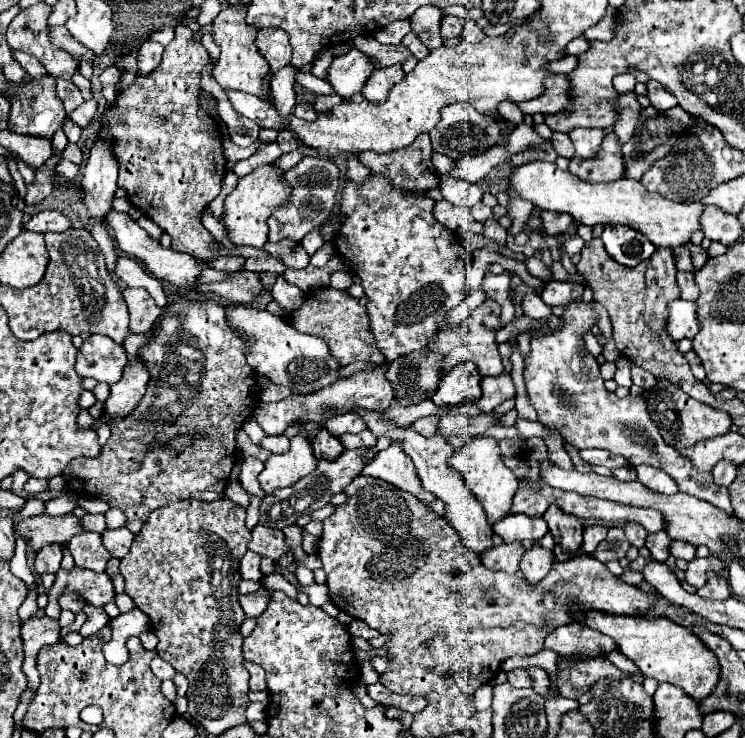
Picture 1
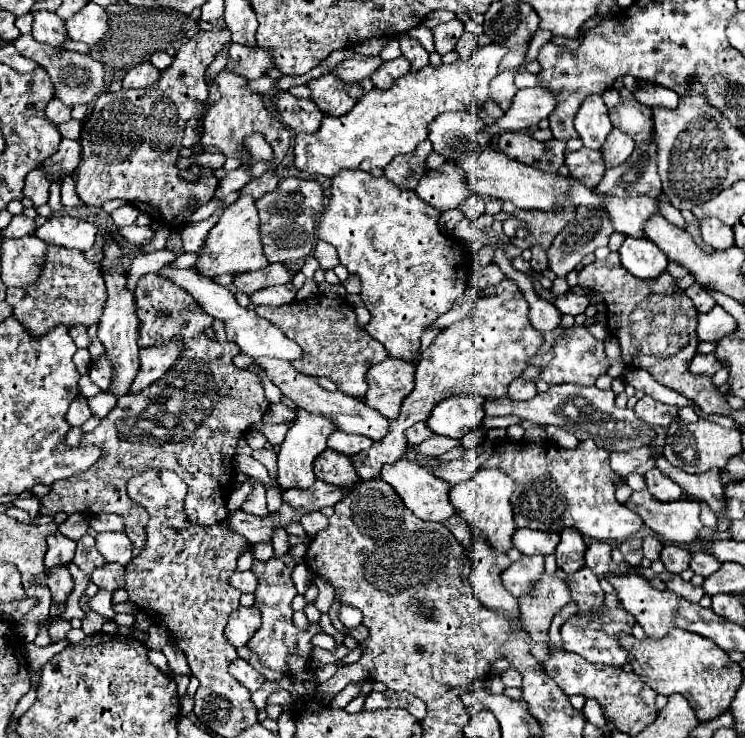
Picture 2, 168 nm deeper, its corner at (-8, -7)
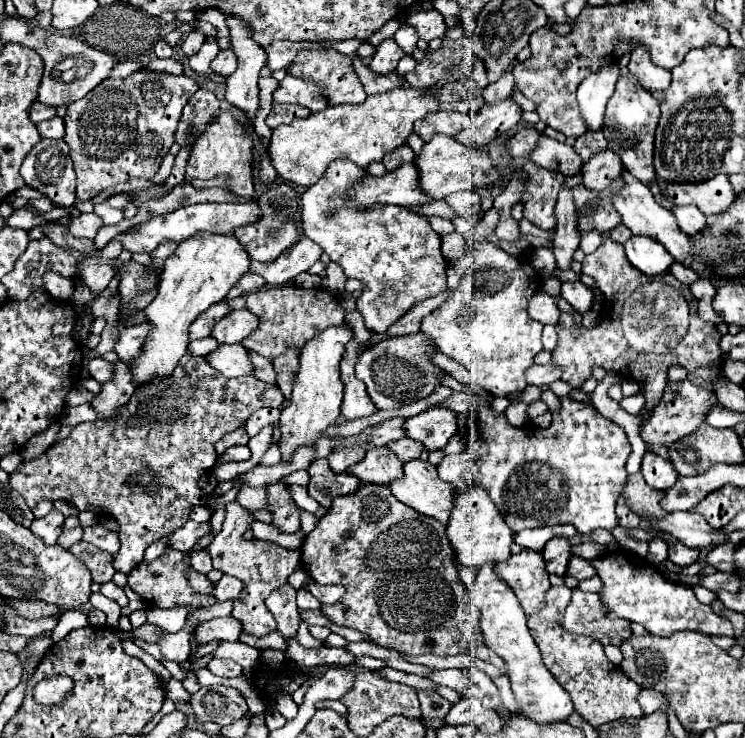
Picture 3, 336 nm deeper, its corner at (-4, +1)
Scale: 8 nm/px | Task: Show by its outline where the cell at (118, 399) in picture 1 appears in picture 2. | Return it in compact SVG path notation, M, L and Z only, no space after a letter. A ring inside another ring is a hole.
M177 342L151 346L151 348L141 348L139 372L137 372L137 376L135 376L127 394L135 396L141 390L145 390L147 386L151 386L155 380L159 380L171 368L179 350L181 350L181 344L177 344Z

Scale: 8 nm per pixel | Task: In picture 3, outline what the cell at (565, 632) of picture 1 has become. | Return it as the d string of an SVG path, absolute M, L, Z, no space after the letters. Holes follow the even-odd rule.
M573 590L571 602L565 610L563 626L573 634L585 634L597 638L603 646L607 644L621 646L633 634L629 620L609 614L609 610L601 606L597 594L581 590Z

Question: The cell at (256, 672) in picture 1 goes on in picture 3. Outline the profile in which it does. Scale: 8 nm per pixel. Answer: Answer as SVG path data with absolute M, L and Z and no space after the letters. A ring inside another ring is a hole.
M211 658L205 666L211 674L215 676L221 676L221 678L235 678L235 676L241 676L243 668L233 662L233 660L223 660L223 658Z

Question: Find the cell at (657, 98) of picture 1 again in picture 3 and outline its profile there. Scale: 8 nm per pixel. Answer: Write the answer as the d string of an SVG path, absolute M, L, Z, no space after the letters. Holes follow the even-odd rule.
M637 46L631 52L631 60L629 60L629 70L639 78L641 86L645 86L647 90L655 92L655 90L665 90L671 82L671 72L665 68L659 68L651 62L649 50L645 46Z

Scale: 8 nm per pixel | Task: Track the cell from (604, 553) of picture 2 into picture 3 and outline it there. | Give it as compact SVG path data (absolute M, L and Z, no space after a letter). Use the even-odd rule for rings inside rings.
M573 556L569 560L569 568L567 568L567 574L565 576L573 576L577 580L587 580L587 578L593 578L595 576L595 570L593 570L593 566L589 566L587 560Z

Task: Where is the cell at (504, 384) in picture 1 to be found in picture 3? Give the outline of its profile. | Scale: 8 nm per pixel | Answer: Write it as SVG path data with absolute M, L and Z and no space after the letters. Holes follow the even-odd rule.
M549 362L545 366L537 366L535 364L535 366L531 366L527 370L527 382L533 384L533 386L547 386L553 380L559 380L561 374L563 374L563 370L553 362Z

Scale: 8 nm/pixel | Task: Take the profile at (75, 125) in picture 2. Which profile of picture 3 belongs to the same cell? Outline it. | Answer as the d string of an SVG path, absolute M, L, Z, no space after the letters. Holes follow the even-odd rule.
M51 118L45 120L41 124L37 124L37 130L41 134L41 138L51 138L51 140L59 140L65 134L65 126L63 126L63 118Z

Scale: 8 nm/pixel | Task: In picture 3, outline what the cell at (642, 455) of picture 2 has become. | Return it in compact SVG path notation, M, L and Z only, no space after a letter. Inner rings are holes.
M683 380L675 386L675 398L671 402L659 402L653 416L645 424L641 424L641 434L645 442L671 446L671 442L697 432L699 426L705 422L705 416L711 412L711 408L717 406L717 402L719 400L711 388L693 386L689 380Z

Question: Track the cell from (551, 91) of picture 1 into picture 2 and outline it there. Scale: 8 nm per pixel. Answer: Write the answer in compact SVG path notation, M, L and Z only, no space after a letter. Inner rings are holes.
M541 86L517 90L511 108L493 126L489 126L489 134L497 136L507 130L525 130L549 118L549 114L555 108L557 108L555 96Z

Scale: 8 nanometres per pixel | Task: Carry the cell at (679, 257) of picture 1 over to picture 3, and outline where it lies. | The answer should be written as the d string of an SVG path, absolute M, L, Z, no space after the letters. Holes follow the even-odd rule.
M675 262L675 264L671 266L671 274L673 274L679 282L683 282L683 284L687 284L687 286L691 286L691 284L697 280L697 274L693 274L693 270L689 270L689 268L685 268L685 266L679 266L679 262Z

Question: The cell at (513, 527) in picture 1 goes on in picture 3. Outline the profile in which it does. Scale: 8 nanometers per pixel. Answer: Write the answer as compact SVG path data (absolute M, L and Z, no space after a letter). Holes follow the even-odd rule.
M549 526L549 528L533 528L533 530L521 530L521 534L515 534L515 542L521 544L523 548L541 552L543 546L555 538L555 536L565 536L565 538L573 538L577 534L577 530L573 530L573 526Z

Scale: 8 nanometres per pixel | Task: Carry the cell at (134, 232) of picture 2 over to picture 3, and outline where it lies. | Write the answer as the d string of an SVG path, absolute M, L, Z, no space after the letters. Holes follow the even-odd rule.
M95 204L95 210L93 210L97 216L103 218L105 224L117 224L123 220L123 210L119 208L111 208L107 204Z

